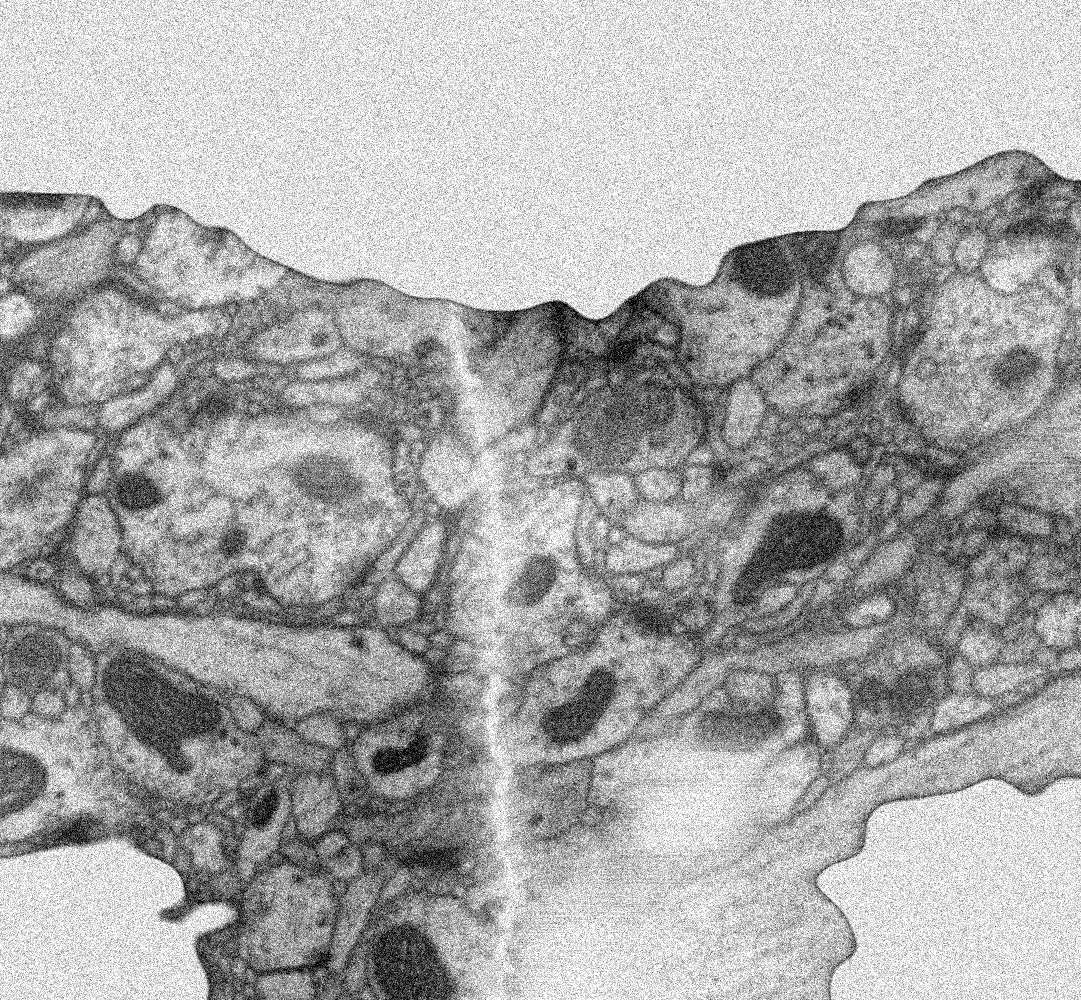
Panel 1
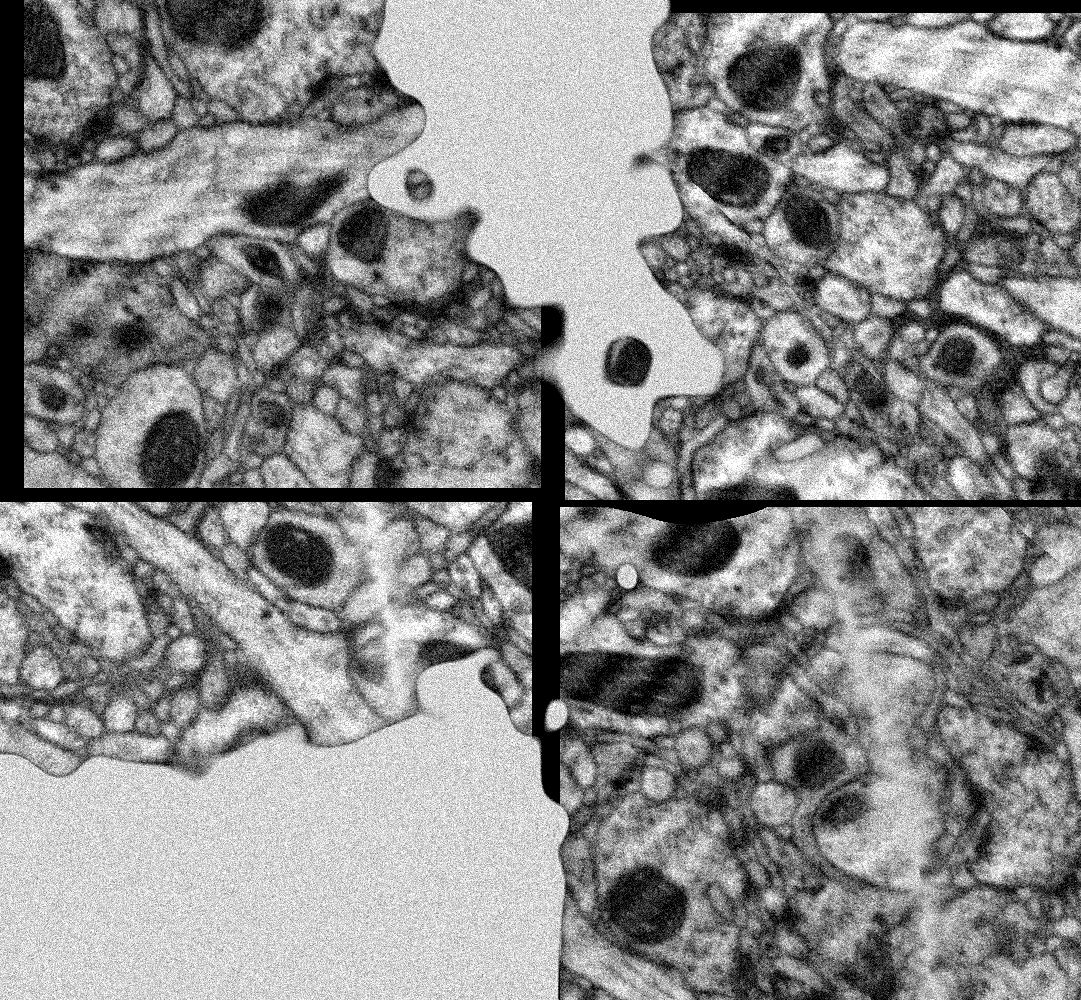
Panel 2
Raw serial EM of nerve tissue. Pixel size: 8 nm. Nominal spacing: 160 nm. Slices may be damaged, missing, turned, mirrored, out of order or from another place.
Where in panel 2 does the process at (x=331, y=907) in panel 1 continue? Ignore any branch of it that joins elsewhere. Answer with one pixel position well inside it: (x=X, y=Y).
(x=316, y=443)

